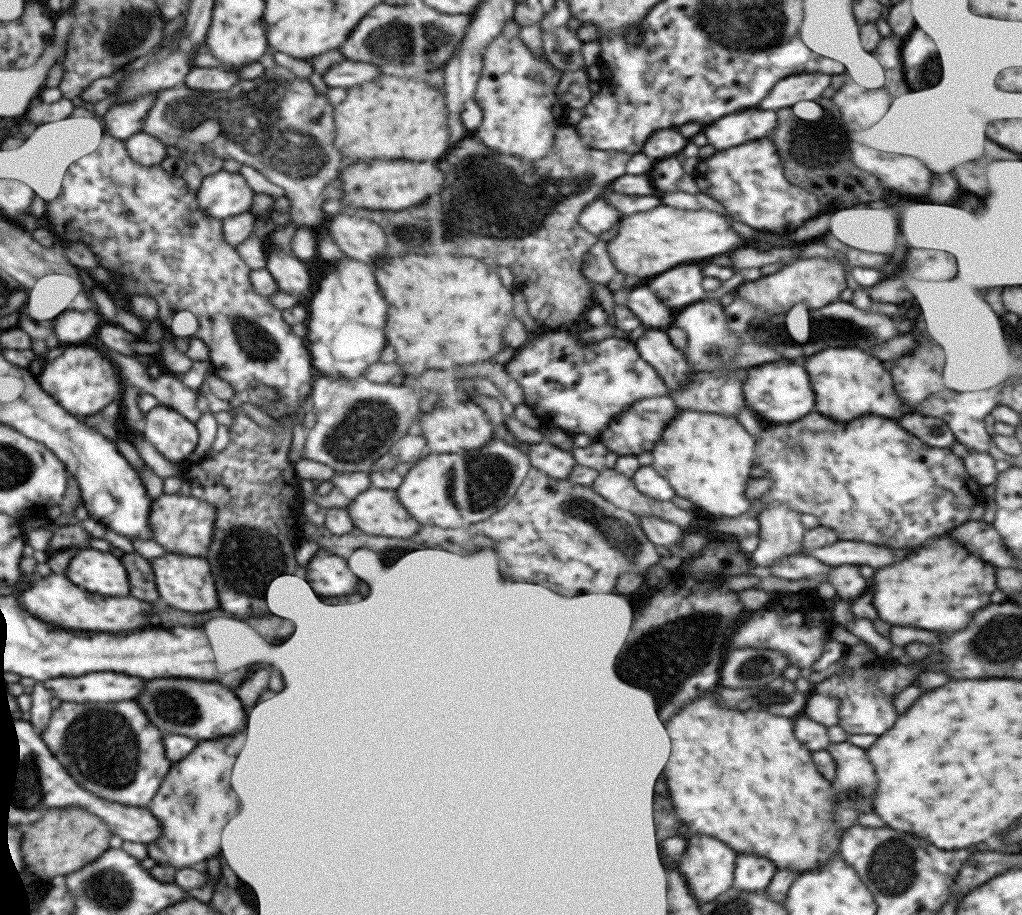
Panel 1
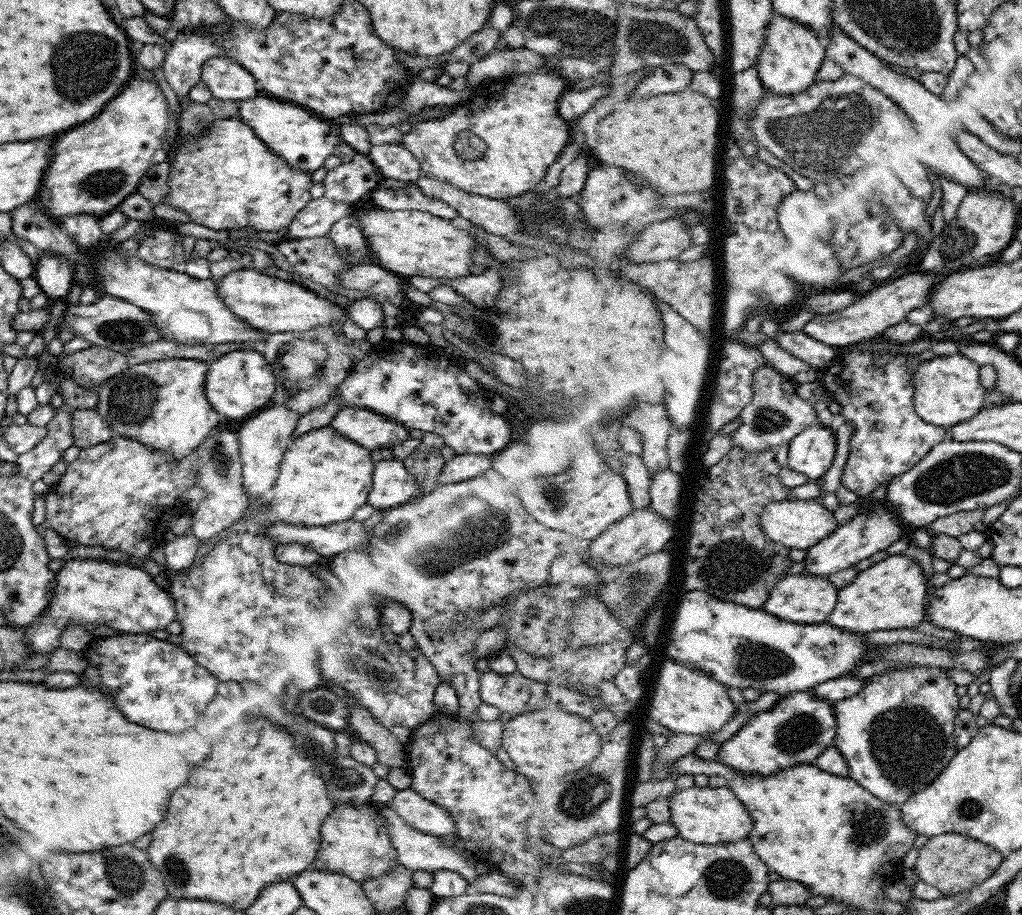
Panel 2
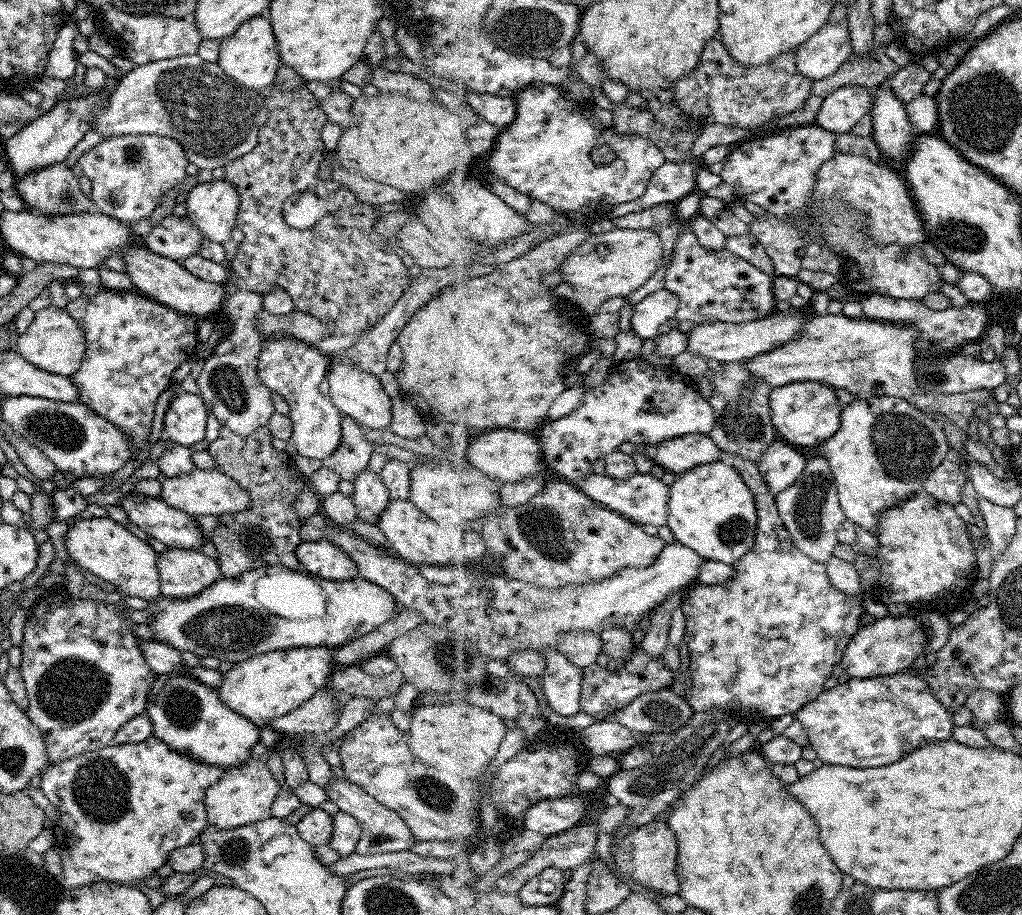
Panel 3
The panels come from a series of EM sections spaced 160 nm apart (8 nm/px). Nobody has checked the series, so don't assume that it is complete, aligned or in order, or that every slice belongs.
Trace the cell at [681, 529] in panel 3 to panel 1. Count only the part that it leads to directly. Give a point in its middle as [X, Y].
[708, 457]

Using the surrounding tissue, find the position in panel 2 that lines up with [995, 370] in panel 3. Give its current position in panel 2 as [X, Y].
[46, 318]

